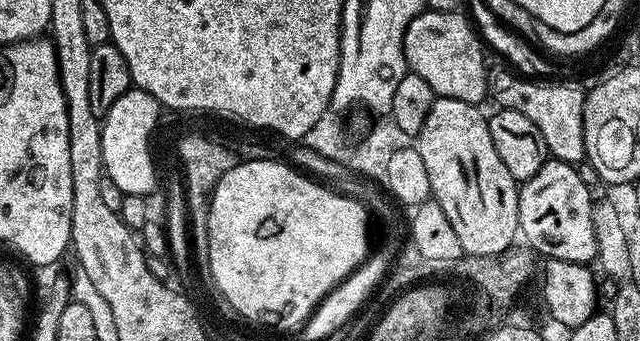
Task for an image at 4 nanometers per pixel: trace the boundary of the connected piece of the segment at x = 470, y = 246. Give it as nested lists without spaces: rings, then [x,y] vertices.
[[[435,97],[417,136],[417,148],[425,162],[425,171],[429,171],[431,197],[439,204],[441,211],[445,211],[449,223],[453,223],[453,231],[457,231],[457,239],[461,239],[464,254],[488,258],[497,257],[516,244],[519,233],[519,185],[513,175],[509,175],[505,163],[501,163],[501,155],[497,155],[497,147],[493,147],[493,135],[489,135],[487,117],[481,110],[479,105],[470,105],[461,99]]]

